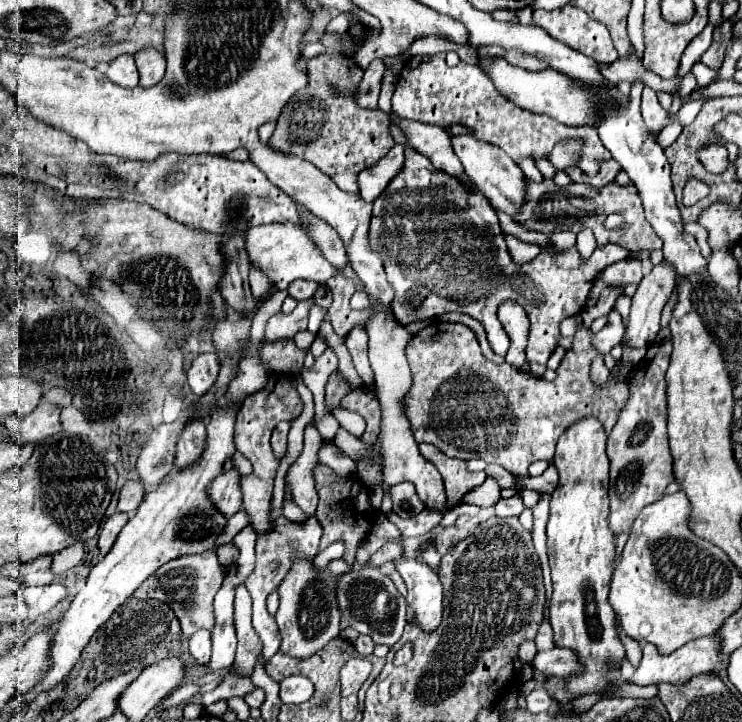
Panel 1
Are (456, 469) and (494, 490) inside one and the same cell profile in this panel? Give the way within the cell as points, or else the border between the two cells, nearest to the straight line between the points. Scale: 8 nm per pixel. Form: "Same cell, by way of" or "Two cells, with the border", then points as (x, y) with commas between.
Two cells, with the border (457, 506), (461, 502), (461, 498), (482, 485), (487, 476)

